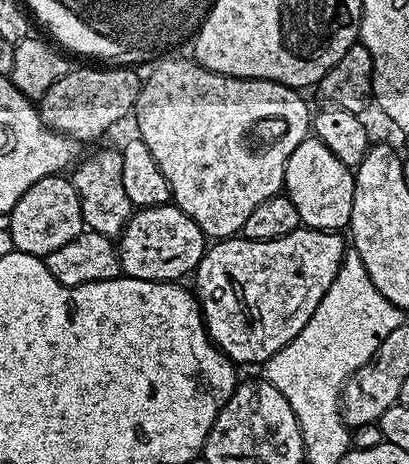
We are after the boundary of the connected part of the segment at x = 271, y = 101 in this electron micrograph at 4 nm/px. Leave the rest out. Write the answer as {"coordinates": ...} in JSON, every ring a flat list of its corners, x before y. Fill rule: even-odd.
{"coordinates":[[168,58,159,59,153,65,155,68,151,70,150,77,147,75,143,79,138,100,134,103,132,120,138,123,137,139,142,140,144,146,148,146,148,150,152,150,152,158,156,158,156,166,160,166,160,170,164,170,164,178,168,178,168,186,170,187,173,204,181,212,188,214,188,218,192,218,192,222,196,222,196,226,200,226,200,230,207,238,217,242,219,240,237,237,241,233,245,220,251,216,252,210,256,210,256,206,260,206,260,202,265,202,267,198,277,196,283,191,284,170,286,169,288,158,292,154,292,150,296,150,296,146,300,146,300,142,304,142,311,135,312,108,306,105,306,100,302,97,305,95,297,88,289,88,271,80,245,80,244,78,236,78,235,76,216,74,193,58,187,58,187,60,166,59],[265,120,279,120,282,123,282,133,271,144,264,145,261,152,258,148,250,148,250,131,257,124,264,123]]}

